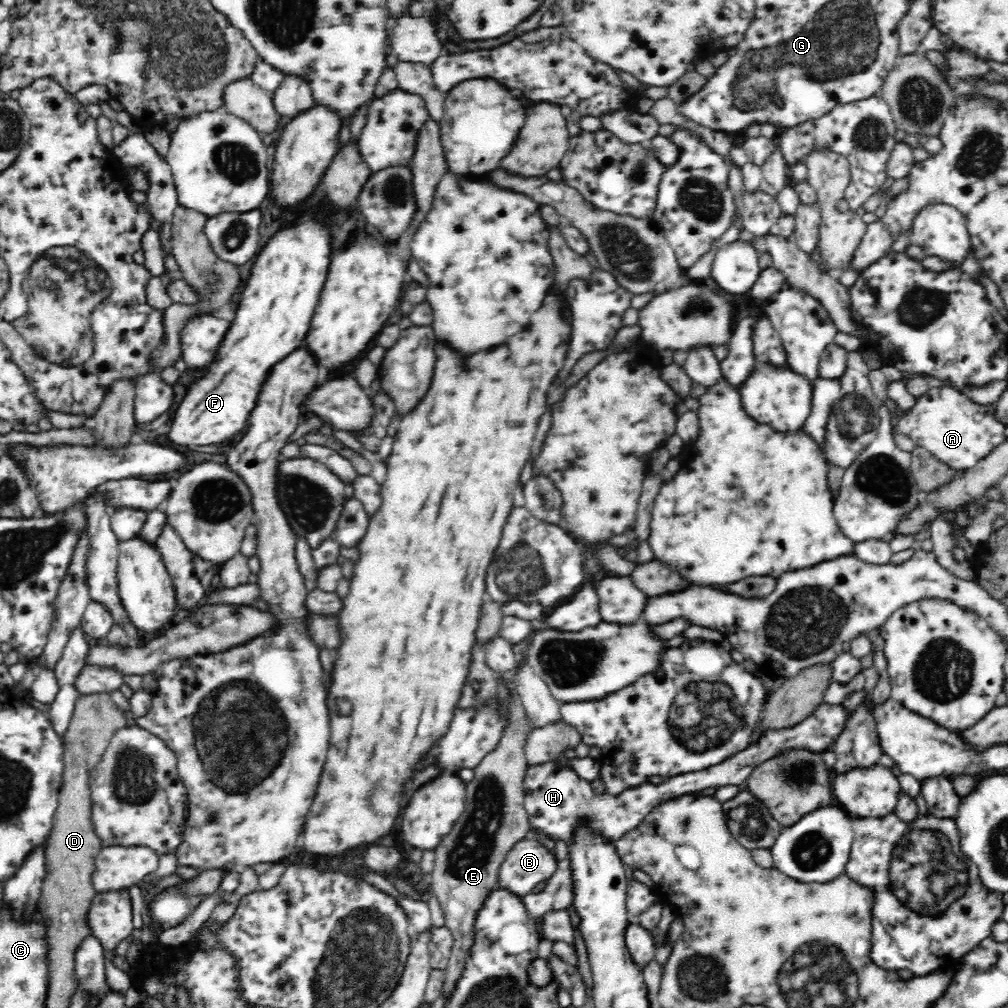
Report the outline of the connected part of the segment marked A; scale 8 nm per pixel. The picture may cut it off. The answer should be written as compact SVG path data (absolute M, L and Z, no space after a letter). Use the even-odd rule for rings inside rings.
M945 384L915 398L908 412L896 421L894 431L909 436L916 447L925 448L934 459L958 472L972 468L999 447L1007 439L1006 427L996 416L993 403L980 404Z

